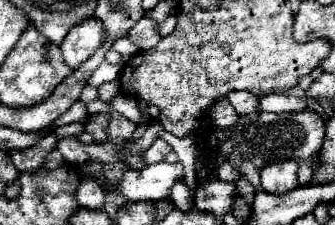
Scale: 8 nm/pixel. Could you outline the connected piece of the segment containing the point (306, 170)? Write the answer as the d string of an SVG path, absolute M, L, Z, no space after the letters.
M316 156L308 158L308 160L300 160L300 168L298 168L298 182L300 184L306 184L310 178L312 178L312 164L316 162Z

